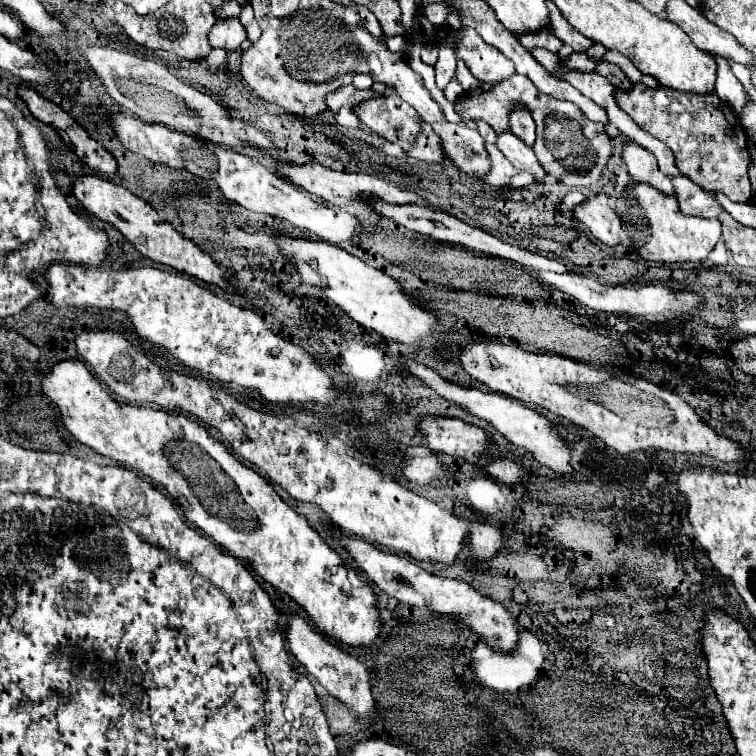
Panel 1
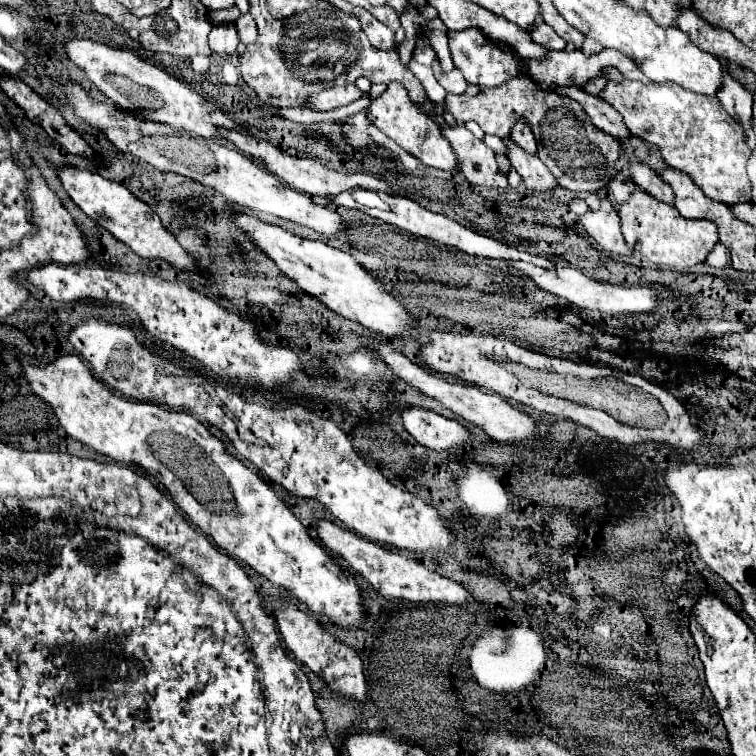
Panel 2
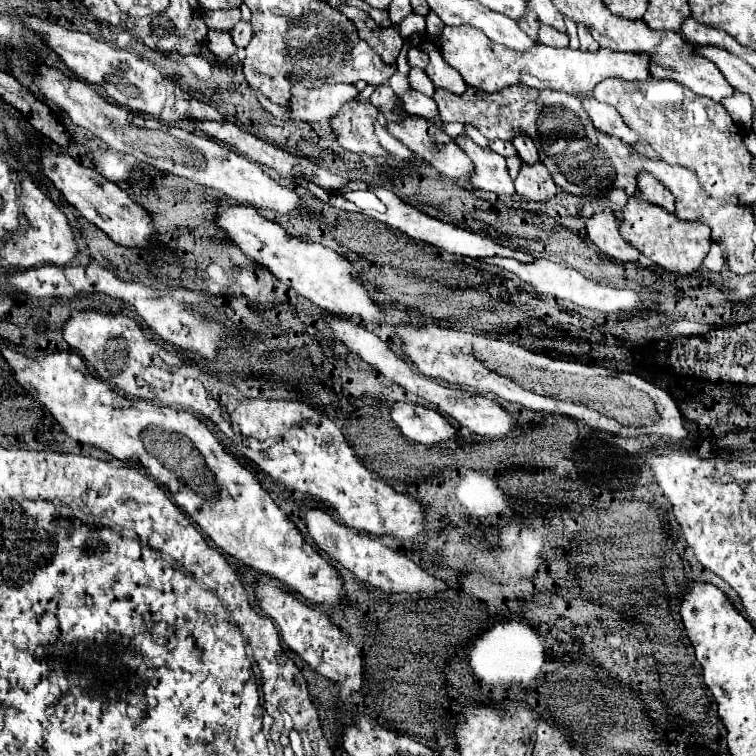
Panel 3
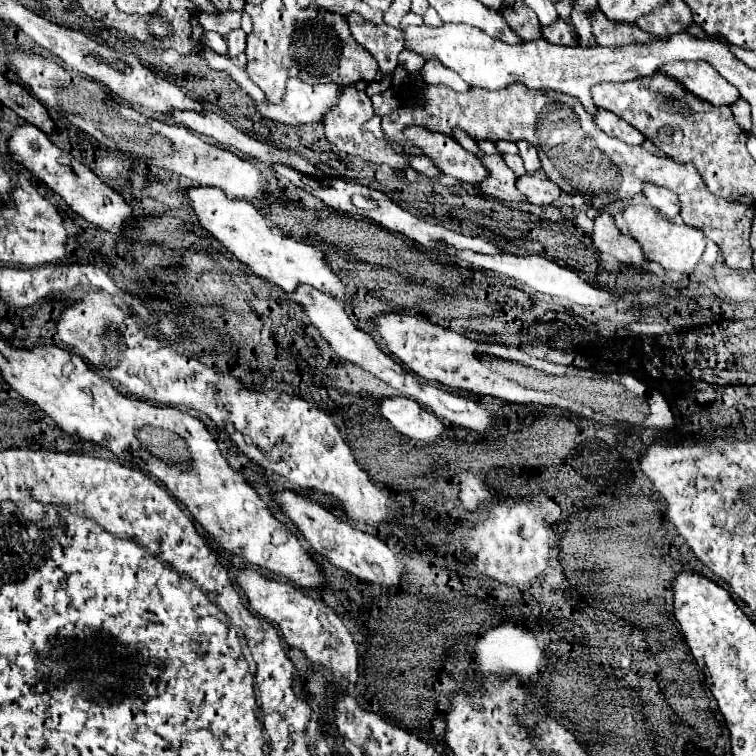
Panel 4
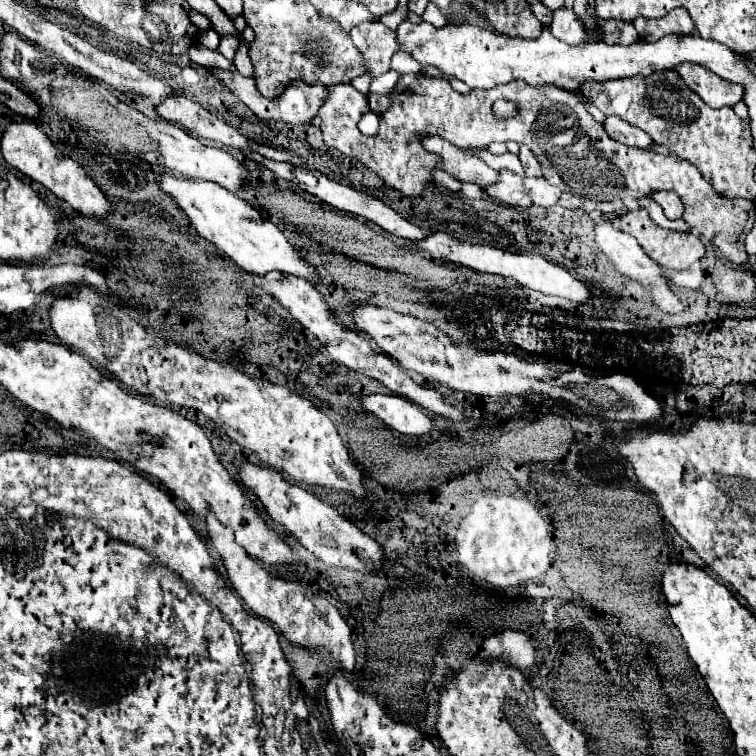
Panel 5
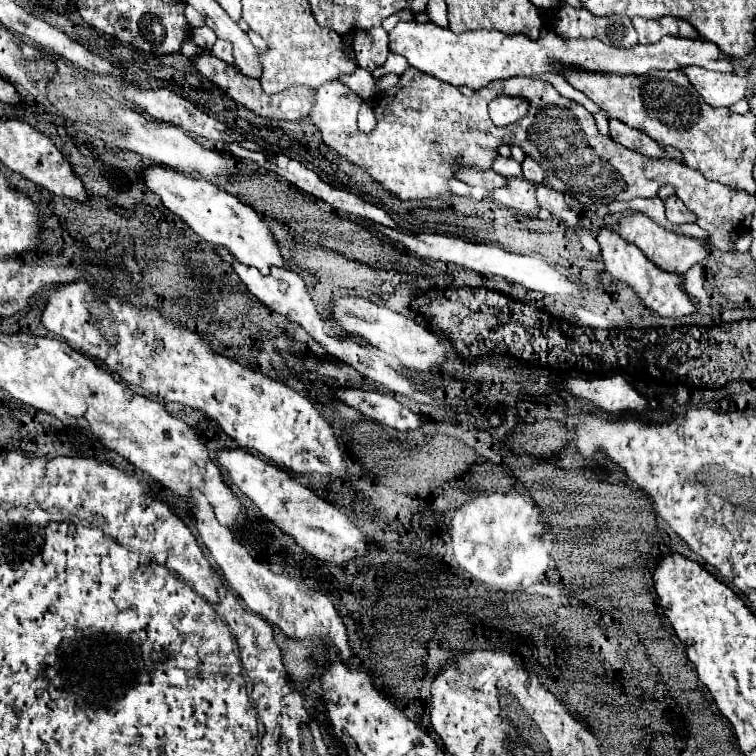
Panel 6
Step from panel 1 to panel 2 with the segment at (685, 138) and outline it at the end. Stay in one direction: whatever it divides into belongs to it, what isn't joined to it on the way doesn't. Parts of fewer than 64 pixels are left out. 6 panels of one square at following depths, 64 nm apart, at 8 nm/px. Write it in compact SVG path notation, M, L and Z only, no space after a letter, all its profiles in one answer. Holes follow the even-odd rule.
M606 78L600 98L612 104L624 118L630 132L658 148L664 162L686 172L698 188L712 200L738 204L752 200L752 184L746 174L750 148L744 142L744 130L720 106L716 96L688 92L676 84L643 84L640 81Z

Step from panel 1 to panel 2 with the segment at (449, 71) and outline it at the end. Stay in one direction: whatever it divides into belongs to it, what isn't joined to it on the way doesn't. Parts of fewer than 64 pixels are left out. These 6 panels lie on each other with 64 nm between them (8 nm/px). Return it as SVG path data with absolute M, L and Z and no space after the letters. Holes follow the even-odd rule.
M436 18L436 20L430 20L428 22L428 40L440 60L440 66L444 72L450 72L454 70L454 64L450 60L450 50L448 50L448 38L446 38L446 32L448 28L444 28L444 24Z

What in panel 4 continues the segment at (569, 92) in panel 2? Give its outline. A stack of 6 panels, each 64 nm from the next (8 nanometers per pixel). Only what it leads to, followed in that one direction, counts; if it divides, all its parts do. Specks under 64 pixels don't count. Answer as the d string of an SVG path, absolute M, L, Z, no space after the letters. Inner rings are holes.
M598 110L594 120L600 126L600 130L604 130L612 138L624 140L626 144L642 144L644 142L642 132L636 132L634 126L630 126L628 122L624 122L622 118L618 118L616 114L612 114L608 110Z

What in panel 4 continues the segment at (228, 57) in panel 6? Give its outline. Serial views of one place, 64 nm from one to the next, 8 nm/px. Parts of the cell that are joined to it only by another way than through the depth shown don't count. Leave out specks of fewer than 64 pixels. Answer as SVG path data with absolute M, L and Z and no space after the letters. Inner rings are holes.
M244 30L228 32L226 34L226 46L228 46L228 56L236 58L246 48L246 34L244 34Z

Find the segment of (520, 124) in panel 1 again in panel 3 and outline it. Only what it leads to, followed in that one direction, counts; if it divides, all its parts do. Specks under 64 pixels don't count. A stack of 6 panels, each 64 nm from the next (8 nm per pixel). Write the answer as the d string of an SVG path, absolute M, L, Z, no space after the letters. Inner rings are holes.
M516 136L516 140L512 140L512 144L518 150L518 156L526 162L526 164L536 164L538 162L538 150L534 146L534 142L528 136Z

